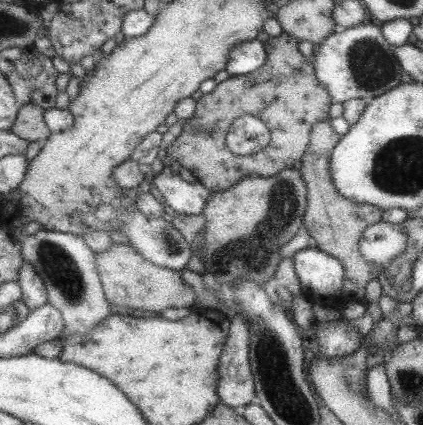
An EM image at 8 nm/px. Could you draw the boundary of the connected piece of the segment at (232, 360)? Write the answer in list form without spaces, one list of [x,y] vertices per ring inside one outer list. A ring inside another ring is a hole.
[[[236,314],[230,320],[230,329],[228,340],[219,357],[218,375],[220,378],[216,380],[216,393],[220,397],[220,404],[232,407],[244,406],[250,404],[256,396],[255,382],[251,371],[251,363],[249,362],[250,353],[250,331],[248,331],[248,321],[244,317]]]

